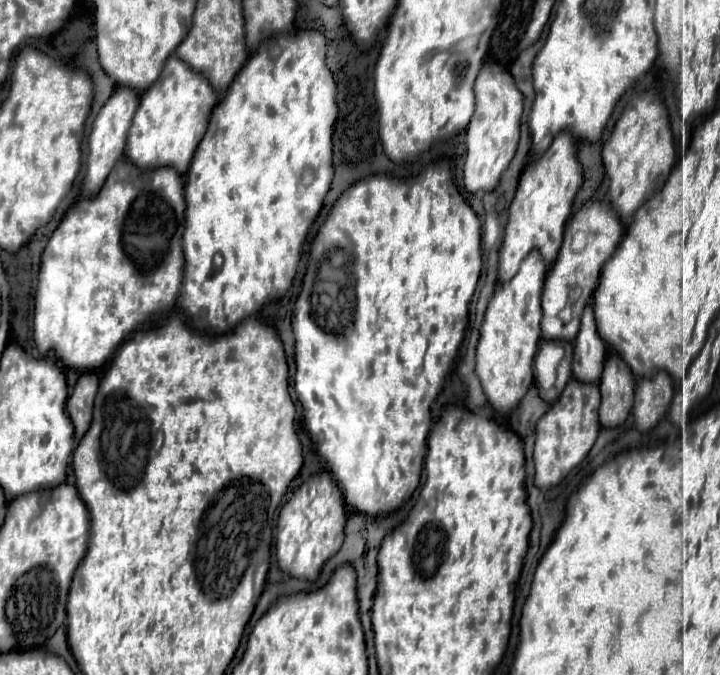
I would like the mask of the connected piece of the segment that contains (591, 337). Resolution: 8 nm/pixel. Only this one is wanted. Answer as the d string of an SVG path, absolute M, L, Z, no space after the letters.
M588 305L582 315L580 333L574 343L574 361L572 371L576 381L600 381L600 373L604 371L604 361L608 357L606 343L600 339L594 323L592 307Z

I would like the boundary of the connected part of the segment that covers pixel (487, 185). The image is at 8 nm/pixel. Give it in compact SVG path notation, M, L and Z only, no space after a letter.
M488 63L482 67L476 85L476 111L466 131L466 163L464 163L464 187L470 193L478 191L494 191L502 173L510 165L520 133L520 117L522 117L522 93L518 91L512 75L496 63Z

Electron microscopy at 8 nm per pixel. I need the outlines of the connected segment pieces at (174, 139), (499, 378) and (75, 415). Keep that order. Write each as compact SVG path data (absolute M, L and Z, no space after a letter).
M172 55L166 61L158 81L140 97L138 111L128 131L126 159L138 169L172 167L180 175L184 175L192 161L192 153L200 143L200 137L204 137L208 117L216 103L218 95L208 83L208 79L202 73L192 71L176 55Z
M532 251L522 261L514 279L498 285L486 309L486 319L480 329L480 341L476 349L476 373L480 377L488 403L502 415L516 409L534 383L532 365L540 343L540 293L544 287L544 277L546 265L540 253Z
M84 373L76 383L72 397L68 399L68 415L76 429L76 441L80 441L90 427L96 389L98 389L96 373Z

